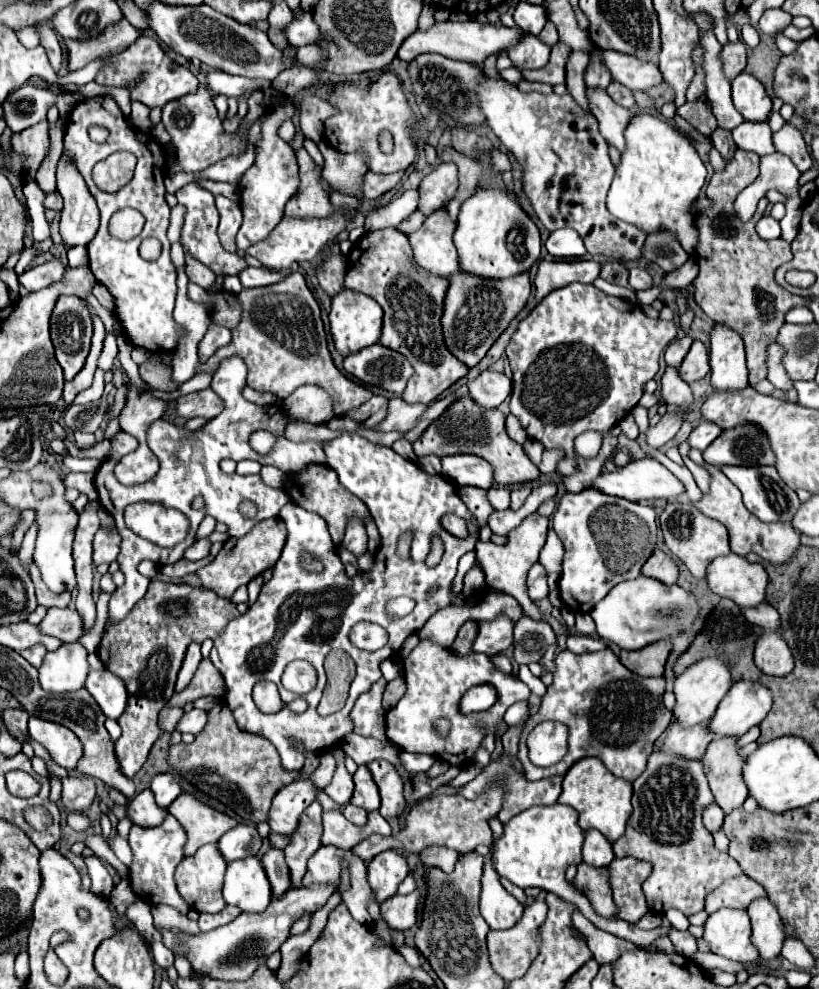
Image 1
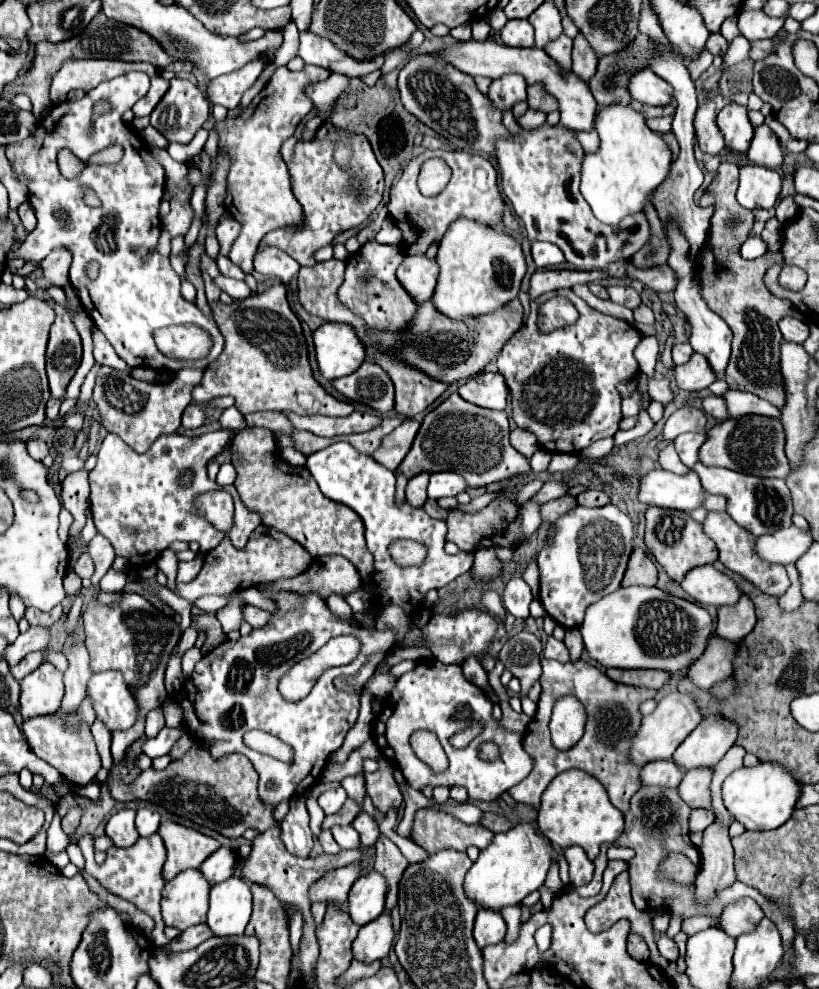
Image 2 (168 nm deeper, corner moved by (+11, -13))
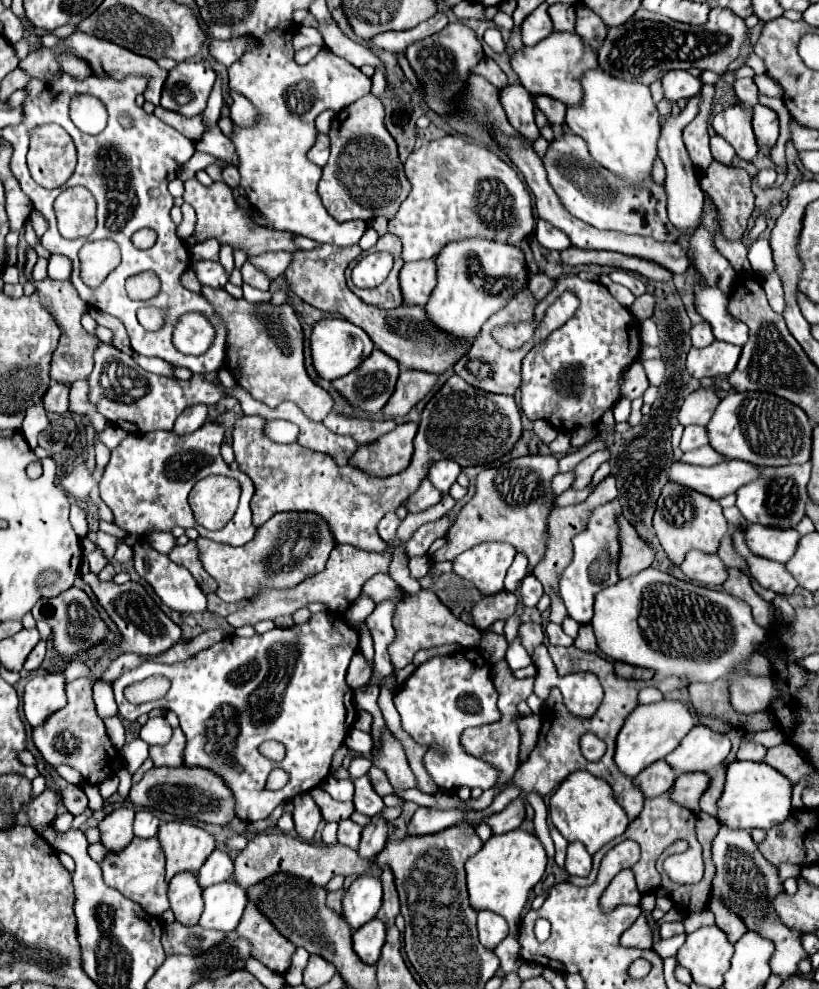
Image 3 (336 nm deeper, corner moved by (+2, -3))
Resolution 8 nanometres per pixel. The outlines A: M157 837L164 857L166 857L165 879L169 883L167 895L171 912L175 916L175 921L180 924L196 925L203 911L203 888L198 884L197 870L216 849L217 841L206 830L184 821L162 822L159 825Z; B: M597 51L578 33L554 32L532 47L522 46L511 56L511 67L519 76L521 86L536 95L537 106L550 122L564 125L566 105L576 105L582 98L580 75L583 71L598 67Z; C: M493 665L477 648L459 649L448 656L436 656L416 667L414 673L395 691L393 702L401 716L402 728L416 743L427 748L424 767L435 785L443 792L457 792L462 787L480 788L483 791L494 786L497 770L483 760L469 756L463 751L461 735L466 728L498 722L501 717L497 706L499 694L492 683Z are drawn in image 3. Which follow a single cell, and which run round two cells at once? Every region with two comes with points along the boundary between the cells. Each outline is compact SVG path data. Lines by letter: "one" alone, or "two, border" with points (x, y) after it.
A: two, border (196, 873), (179, 872), (168, 882)
B: two, border (536, 95), (543, 94), (550, 98), (558, 99), (565, 105)
C: one

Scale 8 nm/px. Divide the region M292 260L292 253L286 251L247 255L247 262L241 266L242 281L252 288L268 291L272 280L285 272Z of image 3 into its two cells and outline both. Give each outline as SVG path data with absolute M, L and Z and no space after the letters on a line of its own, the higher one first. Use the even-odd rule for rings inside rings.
M286 251L263 253L259 255L247 255L247 261L260 270L268 280L276 280L285 272L292 260L292 253Z
M247 261L241 266L241 275L242 281L250 284L252 288L268 291L271 282L260 270L255 269L255 266L251 265L250 262Z

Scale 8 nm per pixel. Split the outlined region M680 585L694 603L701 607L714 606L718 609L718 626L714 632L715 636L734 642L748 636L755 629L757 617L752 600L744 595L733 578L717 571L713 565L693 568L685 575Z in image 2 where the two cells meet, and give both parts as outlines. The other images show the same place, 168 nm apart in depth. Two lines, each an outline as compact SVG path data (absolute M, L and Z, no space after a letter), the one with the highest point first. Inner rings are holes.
M713 565L693 568L680 585L692 601L701 607L714 606L720 609L723 606L735 606L744 596L737 582L717 571Z
M744 595L735 606L723 606L718 609L715 636L732 642L748 636L755 629L757 622L754 604L751 601L747 595Z

